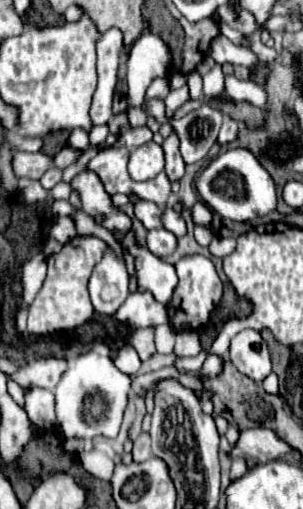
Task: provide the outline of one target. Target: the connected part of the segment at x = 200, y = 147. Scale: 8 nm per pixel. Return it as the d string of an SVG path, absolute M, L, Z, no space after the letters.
M203 104L203 108L191 110L181 120L173 120L171 124L181 140L183 160L193 164L203 160L217 140L219 128L223 124L223 114L217 108Z

